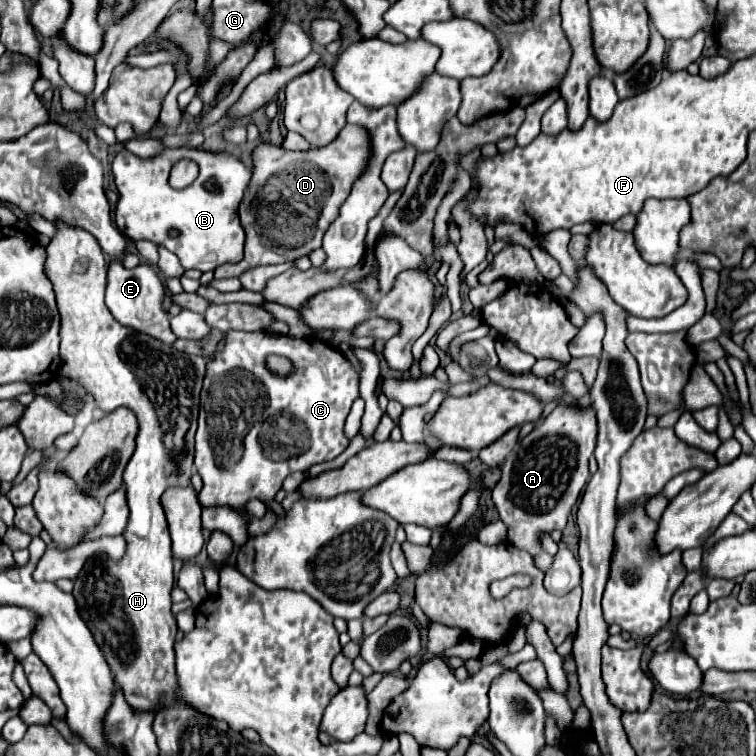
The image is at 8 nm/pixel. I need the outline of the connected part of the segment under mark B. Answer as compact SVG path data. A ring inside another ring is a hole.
M181 147L181 149L165 149L155 157L141 159L133 153L119 151L113 161L113 175L115 185L119 191L119 201L115 207L115 225L117 229L131 241L153 241L157 245L167 247L171 253L175 253L185 269L199 269L199 271L213 271L215 267L223 263L239 263L245 247L245 231L239 221L239 203L245 195L245 187L251 179L251 169L243 165L243 161L231 153L213 153L205 151L203 147ZM179 159L193 159L199 165L199 177L193 185L187 189L173 189L169 185L169 171L175 161ZM175 229L179 235L171 237L169 231Z

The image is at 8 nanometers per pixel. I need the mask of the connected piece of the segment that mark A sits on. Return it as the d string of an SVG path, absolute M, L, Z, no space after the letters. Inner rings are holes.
M557 405L553 413L507 455L501 479L493 487L493 503L509 529L509 543L517 547L539 547L539 533L565 529L571 507L589 481L587 461L595 451L595 443L597 417L591 405Z

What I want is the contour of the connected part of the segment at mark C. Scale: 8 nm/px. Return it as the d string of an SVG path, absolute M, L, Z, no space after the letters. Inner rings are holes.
M229 331L225 349L207 363L201 391L195 467L203 481L198 495L202 507L225 505L247 517L247 537L271 531L273 523L277 523L275 511L269 509L263 519L255 519L245 513L245 505L251 499L273 503L289 473L341 455L349 445L343 435L343 425L355 399L359 399L355 367L339 349L333 349L321 339L297 339L269 331ZM271 353L289 357L295 373L289 377L269 375L265 357ZM269 421L273 421L273 431L271 425L267 425ZM271 433L271 445L275 447L269 447L273 451L267 453L261 439L271 437Z

